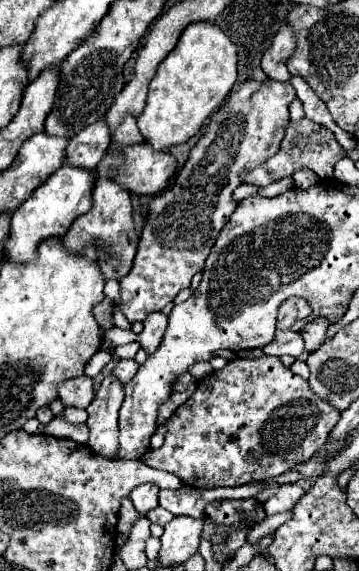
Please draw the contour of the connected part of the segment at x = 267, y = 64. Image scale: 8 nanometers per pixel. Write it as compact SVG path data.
M282 24L278 34L272 40L272 46L262 56L262 70L272 80L290 80L290 72L286 70L286 62L296 50L296 34L292 34L292 26Z

